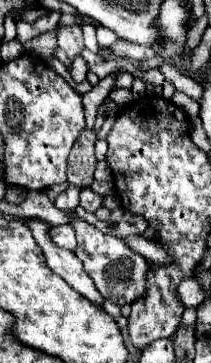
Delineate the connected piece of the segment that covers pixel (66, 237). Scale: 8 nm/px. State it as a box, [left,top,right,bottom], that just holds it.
[49,226,77,250]

